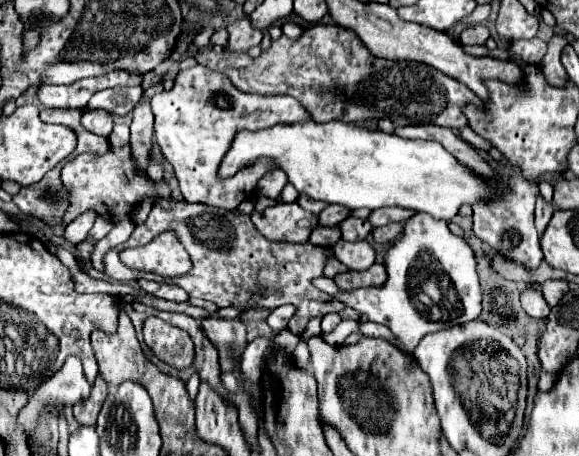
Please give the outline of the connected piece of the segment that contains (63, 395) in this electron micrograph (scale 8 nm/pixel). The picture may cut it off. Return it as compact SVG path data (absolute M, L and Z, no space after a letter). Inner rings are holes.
M67 357L63 367L31 393L29 403L21 409L21 413L17 413L17 423L35 425L47 405L79 403L89 397L89 391L91 385L85 379L81 361L77 361L77 357Z

